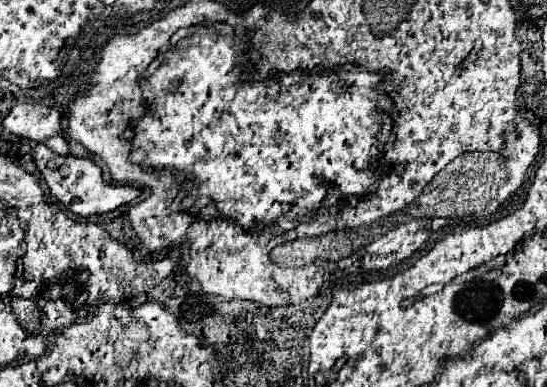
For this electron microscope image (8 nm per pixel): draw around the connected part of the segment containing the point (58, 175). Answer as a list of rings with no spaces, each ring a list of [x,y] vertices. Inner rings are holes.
[[[37,145],[33,149],[33,159],[37,163],[37,169],[45,177],[45,183],[51,189],[51,195],[55,195],[69,211],[75,215],[87,217],[87,215],[103,215],[109,211],[115,211],[121,205],[131,203],[141,195],[141,189],[129,187],[129,185],[111,185],[103,179],[103,171],[99,165],[95,165],[91,159],[79,159],[79,157],[63,157],[47,149],[45,145]]]

